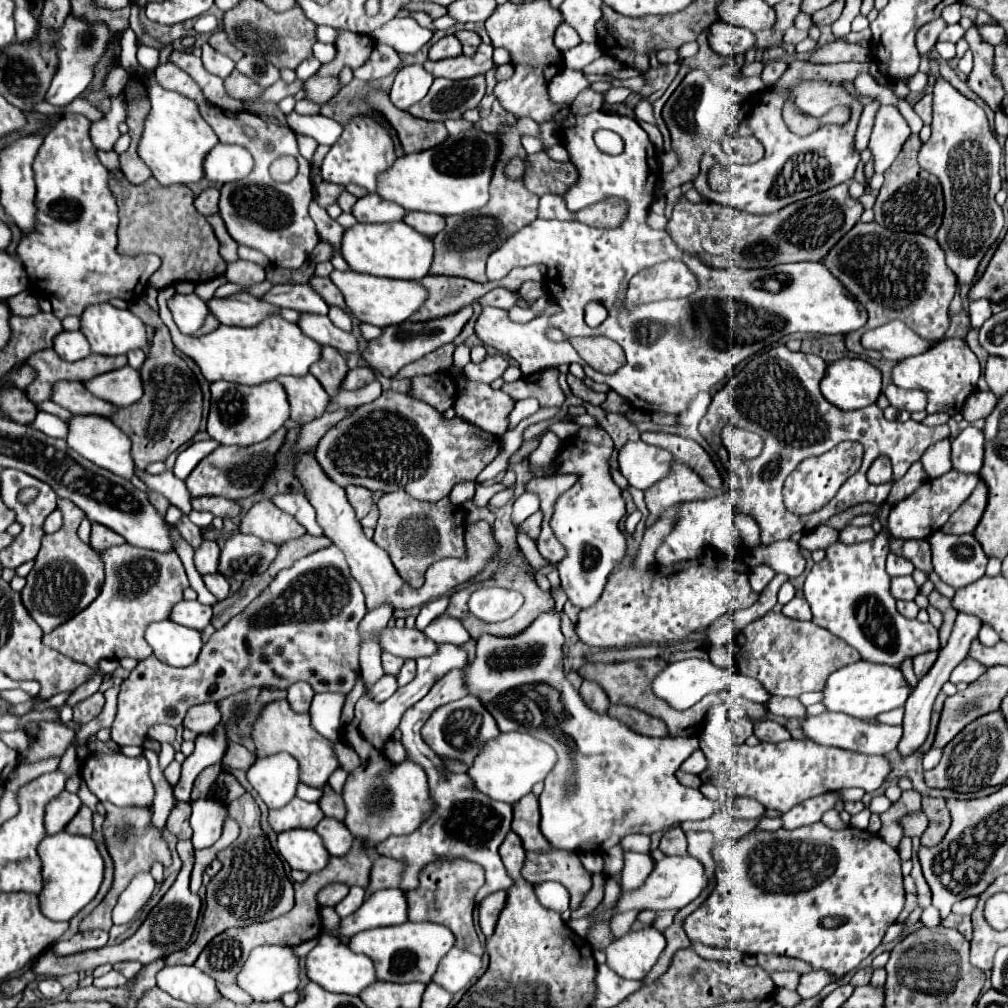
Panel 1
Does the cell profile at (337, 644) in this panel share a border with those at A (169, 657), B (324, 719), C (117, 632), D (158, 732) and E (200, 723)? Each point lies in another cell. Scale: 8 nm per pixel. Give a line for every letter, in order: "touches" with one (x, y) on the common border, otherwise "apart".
A: touches (178, 666)
B: touches (331, 692)
C: touches (145, 657)
D: touches (160, 724)
E: touches (195, 705)

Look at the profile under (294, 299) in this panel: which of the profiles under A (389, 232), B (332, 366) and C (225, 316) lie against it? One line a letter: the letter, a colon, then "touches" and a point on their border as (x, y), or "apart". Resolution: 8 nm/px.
A: apart
B: apart
C: touches (270, 302)

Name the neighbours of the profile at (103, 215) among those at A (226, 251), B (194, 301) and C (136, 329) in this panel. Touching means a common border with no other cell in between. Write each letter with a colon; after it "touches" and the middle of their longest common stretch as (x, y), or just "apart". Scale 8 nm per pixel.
A: apart
B: apart
C: touches (92, 304)

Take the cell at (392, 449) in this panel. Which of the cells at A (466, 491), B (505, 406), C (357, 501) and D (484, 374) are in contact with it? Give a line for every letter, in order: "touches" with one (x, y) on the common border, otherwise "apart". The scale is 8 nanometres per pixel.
A: touches (458, 483)
B: touches (479, 427)
C: touches (360, 485)
D: apart

